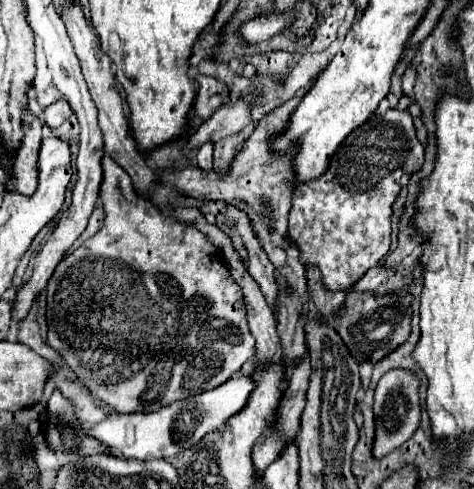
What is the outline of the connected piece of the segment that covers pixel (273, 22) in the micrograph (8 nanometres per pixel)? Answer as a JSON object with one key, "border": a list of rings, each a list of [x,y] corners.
{"border":[[[282,14],[282,16],[264,16],[264,18],[256,18],[256,20],[250,20],[242,26],[242,36],[256,44],[256,42],[262,42],[262,40],[268,40],[272,38],[274,34],[282,32],[286,26],[290,26],[290,18],[288,14]]]}

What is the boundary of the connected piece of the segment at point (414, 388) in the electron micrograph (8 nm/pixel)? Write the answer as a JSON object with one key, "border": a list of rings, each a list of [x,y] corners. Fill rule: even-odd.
{"border":[[[394,368],[384,374],[384,378],[378,382],[374,392],[374,420],[376,420],[376,432],[372,442],[372,456],[384,458],[386,454],[400,448],[420,426],[420,378],[408,370]]]}

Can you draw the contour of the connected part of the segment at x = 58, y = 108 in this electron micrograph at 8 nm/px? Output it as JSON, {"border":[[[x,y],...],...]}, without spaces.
{"border":[[[62,98],[62,100],[58,100],[56,104],[52,104],[52,106],[46,108],[44,124],[46,124],[48,128],[58,128],[70,114],[72,114],[72,110],[68,108],[68,102],[64,102],[64,98]]]}

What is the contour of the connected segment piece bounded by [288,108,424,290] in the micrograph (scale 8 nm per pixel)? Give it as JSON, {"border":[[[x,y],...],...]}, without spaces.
{"border":[[[388,108],[384,114],[372,114],[362,126],[350,132],[330,158],[328,170],[304,184],[298,184],[292,192],[290,224],[288,232],[300,246],[300,260],[312,262],[322,272],[322,282],[330,290],[348,290],[356,284],[372,266],[376,266],[390,250],[390,216],[392,204],[400,194],[400,178],[404,174],[418,172],[424,164],[424,148],[416,138],[412,114],[400,108]]]}

